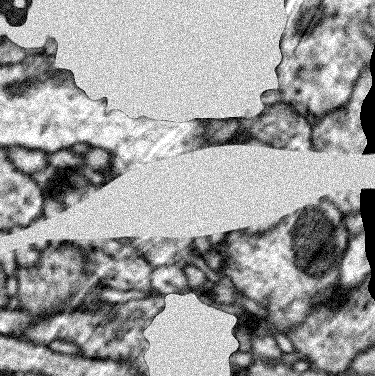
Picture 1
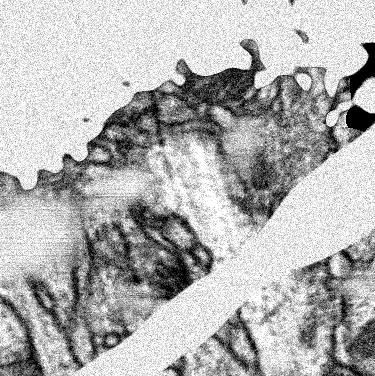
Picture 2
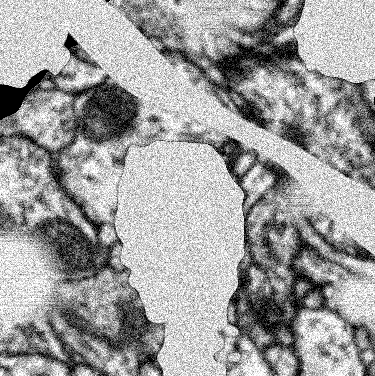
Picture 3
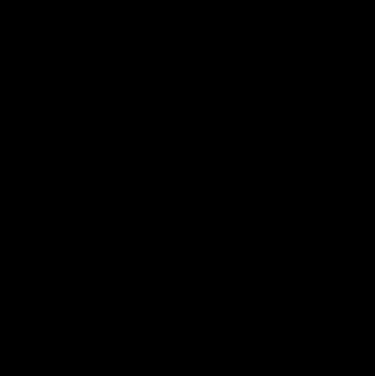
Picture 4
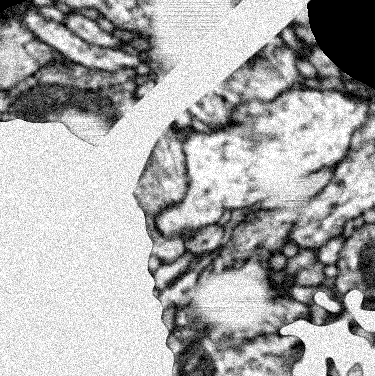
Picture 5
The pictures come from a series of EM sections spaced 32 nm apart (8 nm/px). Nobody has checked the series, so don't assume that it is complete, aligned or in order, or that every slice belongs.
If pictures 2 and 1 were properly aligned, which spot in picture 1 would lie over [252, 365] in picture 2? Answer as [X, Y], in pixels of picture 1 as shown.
[3, 151]

